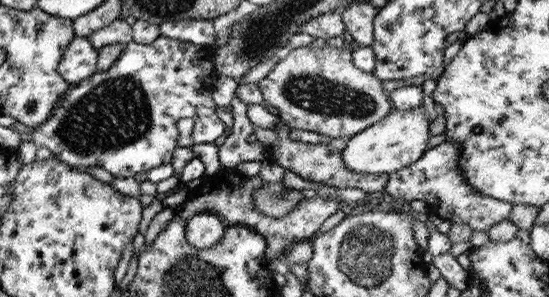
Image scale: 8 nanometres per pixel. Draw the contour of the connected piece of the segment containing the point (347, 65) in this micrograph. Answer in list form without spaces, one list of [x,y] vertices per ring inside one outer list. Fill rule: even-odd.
[[[325,45],[322,48],[319,47],[299,47],[292,50],[285,51],[284,55],[280,58],[278,63],[274,66],[274,69],[270,71],[268,76],[264,80],[258,82],[258,89],[260,89],[260,103],[264,108],[268,108],[270,111],[277,113],[279,118],[288,126],[303,131],[318,133],[322,136],[327,136],[330,139],[349,139],[356,134],[367,130],[369,126],[375,125],[376,122],[382,121],[393,109],[391,101],[388,100],[384,90],[382,88],[382,82],[374,77],[368,71],[359,70],[353,63],[352,54],[348,50],[343,50],[342,47],[336,48],[329,45]]]

